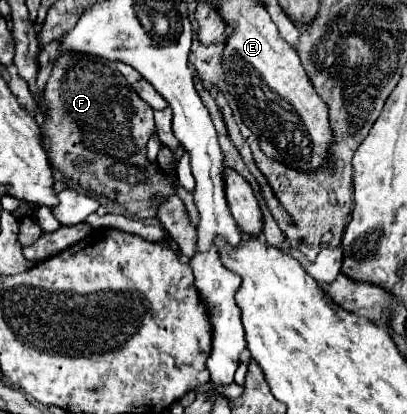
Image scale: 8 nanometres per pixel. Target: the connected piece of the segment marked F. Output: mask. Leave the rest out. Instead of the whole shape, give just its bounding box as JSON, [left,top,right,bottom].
[44,53,176,219]

